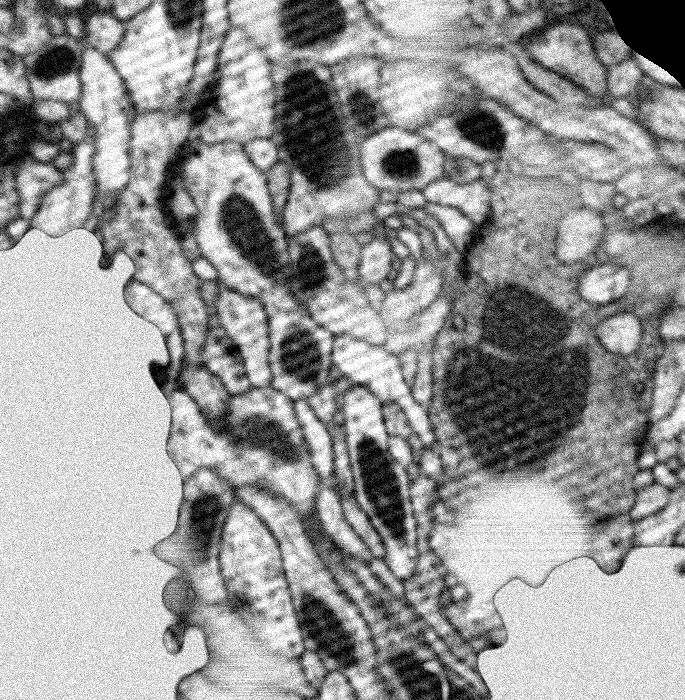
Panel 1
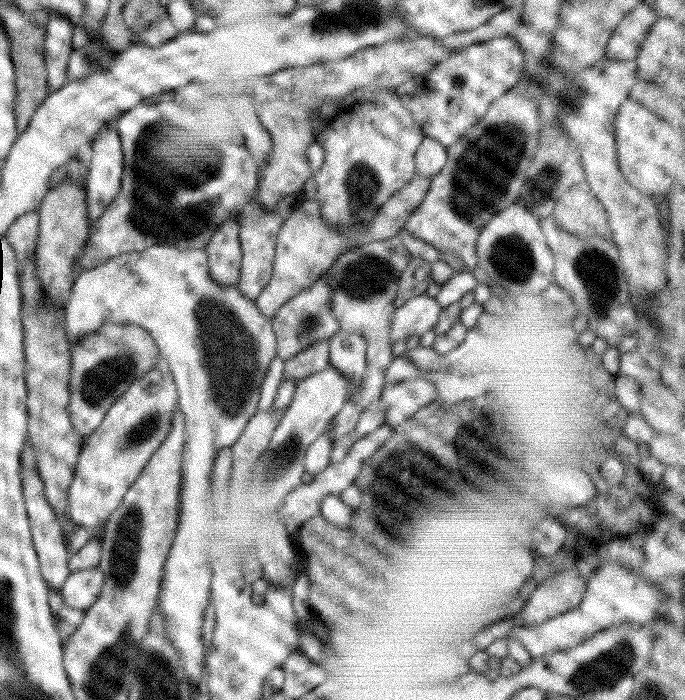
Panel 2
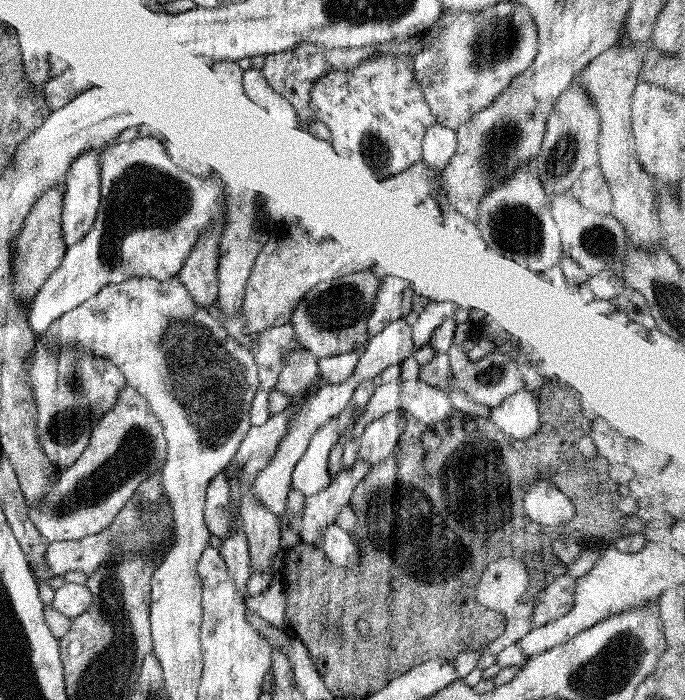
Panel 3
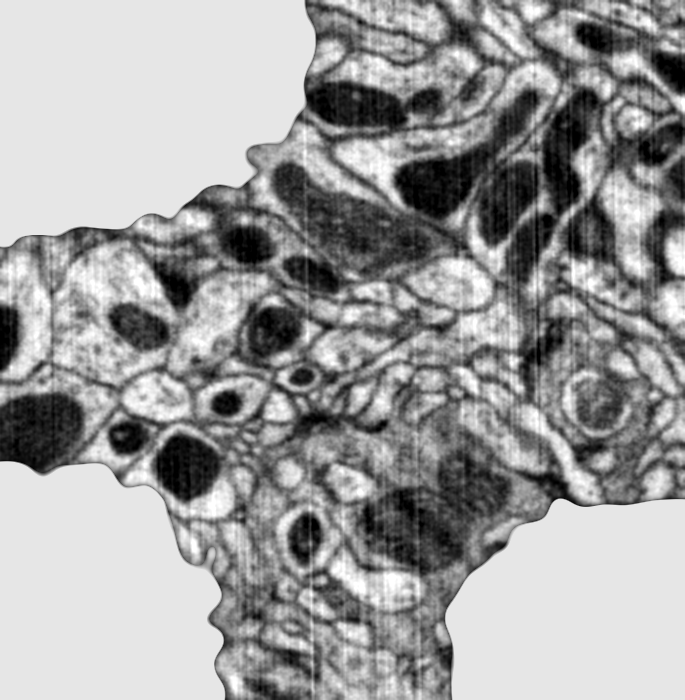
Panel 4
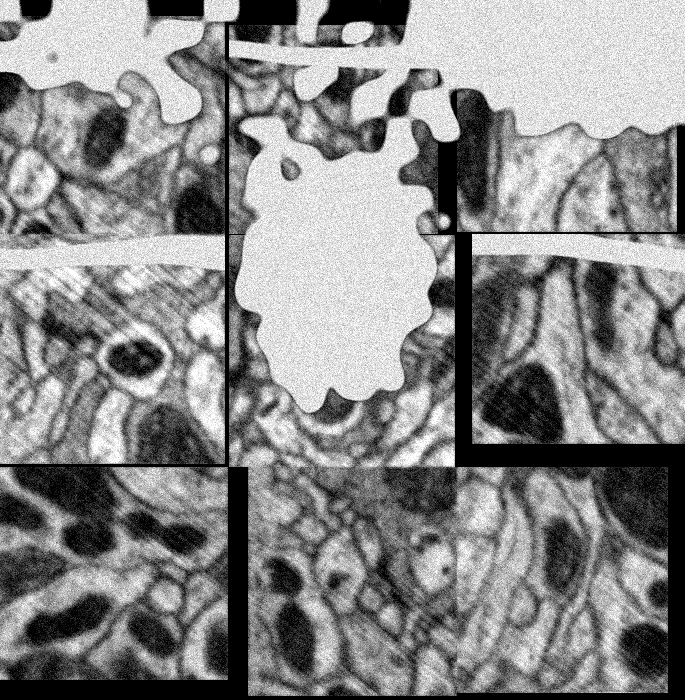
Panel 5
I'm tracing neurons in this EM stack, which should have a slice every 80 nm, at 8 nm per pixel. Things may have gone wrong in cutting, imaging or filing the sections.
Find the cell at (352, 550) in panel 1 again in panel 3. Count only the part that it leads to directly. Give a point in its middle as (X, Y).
(219, 522)

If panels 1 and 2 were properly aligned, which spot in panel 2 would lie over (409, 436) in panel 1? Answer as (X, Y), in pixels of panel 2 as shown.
(326, 458)

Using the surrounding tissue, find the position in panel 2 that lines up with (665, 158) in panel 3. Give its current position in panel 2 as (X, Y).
(655, 172)

